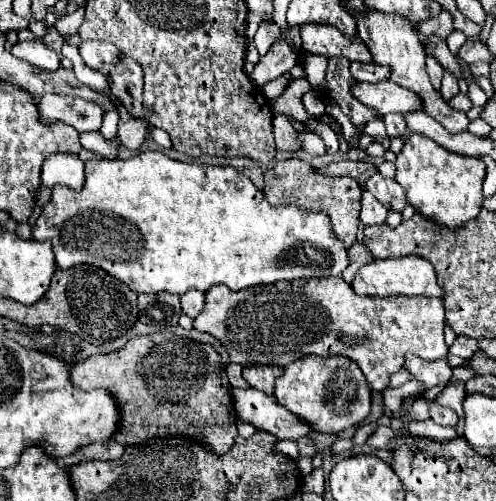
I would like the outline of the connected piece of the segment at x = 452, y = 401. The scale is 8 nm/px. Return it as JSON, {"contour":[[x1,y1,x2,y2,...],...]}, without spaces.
{"contour":[[454,381,454,383,446,385,446,389,442,391,442,395,436,399,440,405,448,405,448,407,452,407,452,409,456,411,460,435,462,435,462,431,464,431,464,415,462,415,462,401,464,401,464,395,466,395,464,381]]}

